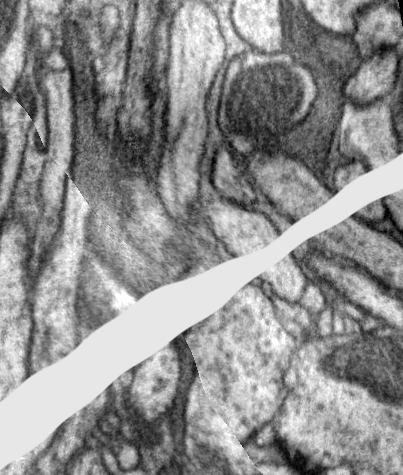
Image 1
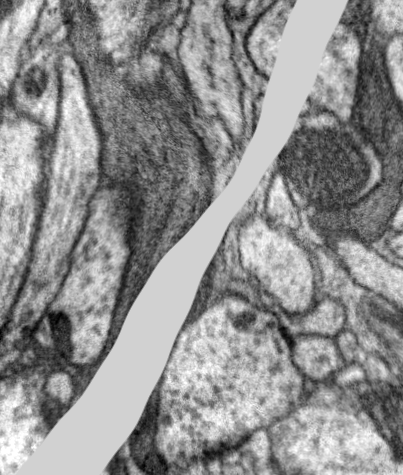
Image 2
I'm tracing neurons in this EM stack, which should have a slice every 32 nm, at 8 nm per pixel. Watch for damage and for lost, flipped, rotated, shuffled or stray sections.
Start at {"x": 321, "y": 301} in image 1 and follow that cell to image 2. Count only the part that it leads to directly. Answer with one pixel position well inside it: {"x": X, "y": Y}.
{"x": 328, "y": 318}

